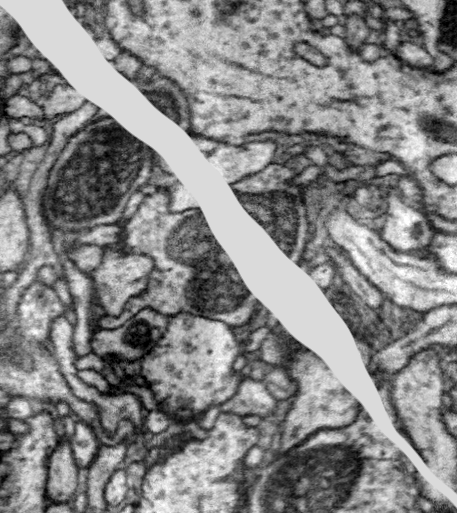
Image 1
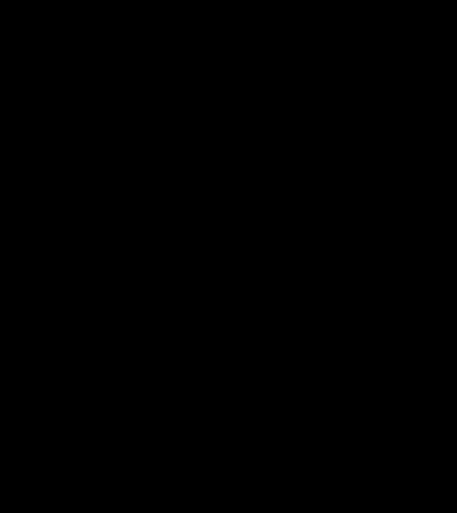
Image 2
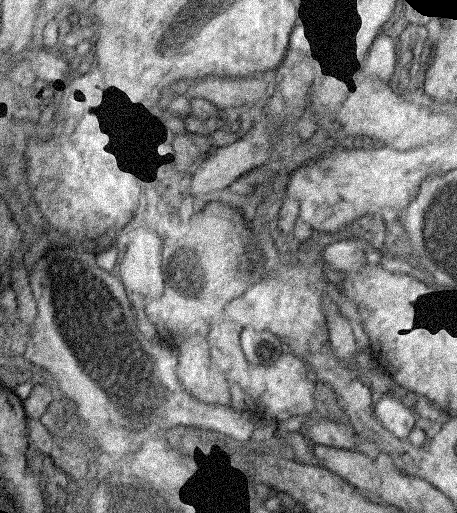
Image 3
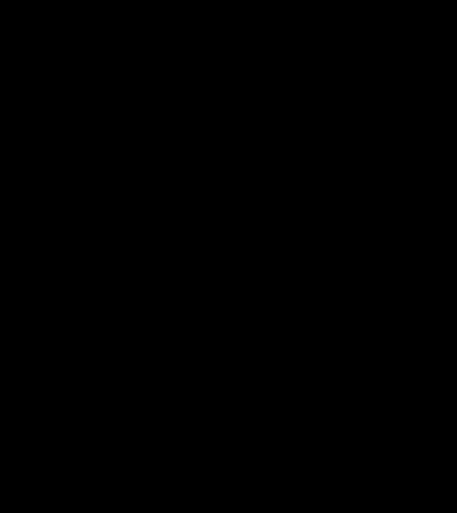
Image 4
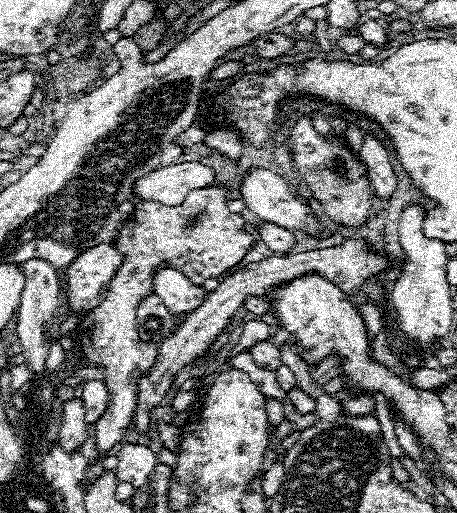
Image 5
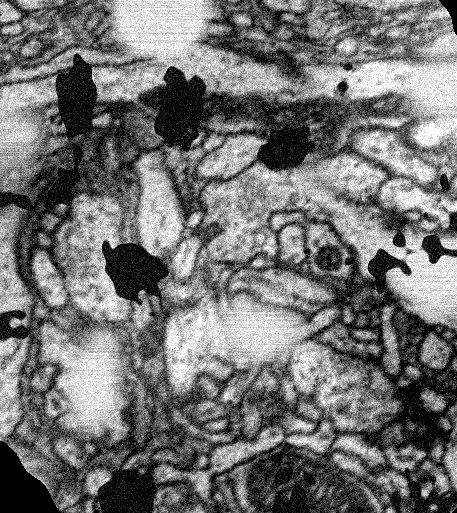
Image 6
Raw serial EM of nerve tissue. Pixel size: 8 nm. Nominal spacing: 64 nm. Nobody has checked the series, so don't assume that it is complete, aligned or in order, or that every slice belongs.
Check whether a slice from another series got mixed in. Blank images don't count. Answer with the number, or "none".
none

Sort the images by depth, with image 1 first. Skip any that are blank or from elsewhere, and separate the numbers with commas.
1, 3, 5, 6

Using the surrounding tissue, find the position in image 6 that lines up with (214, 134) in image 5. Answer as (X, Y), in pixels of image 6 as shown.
(159, 155)

